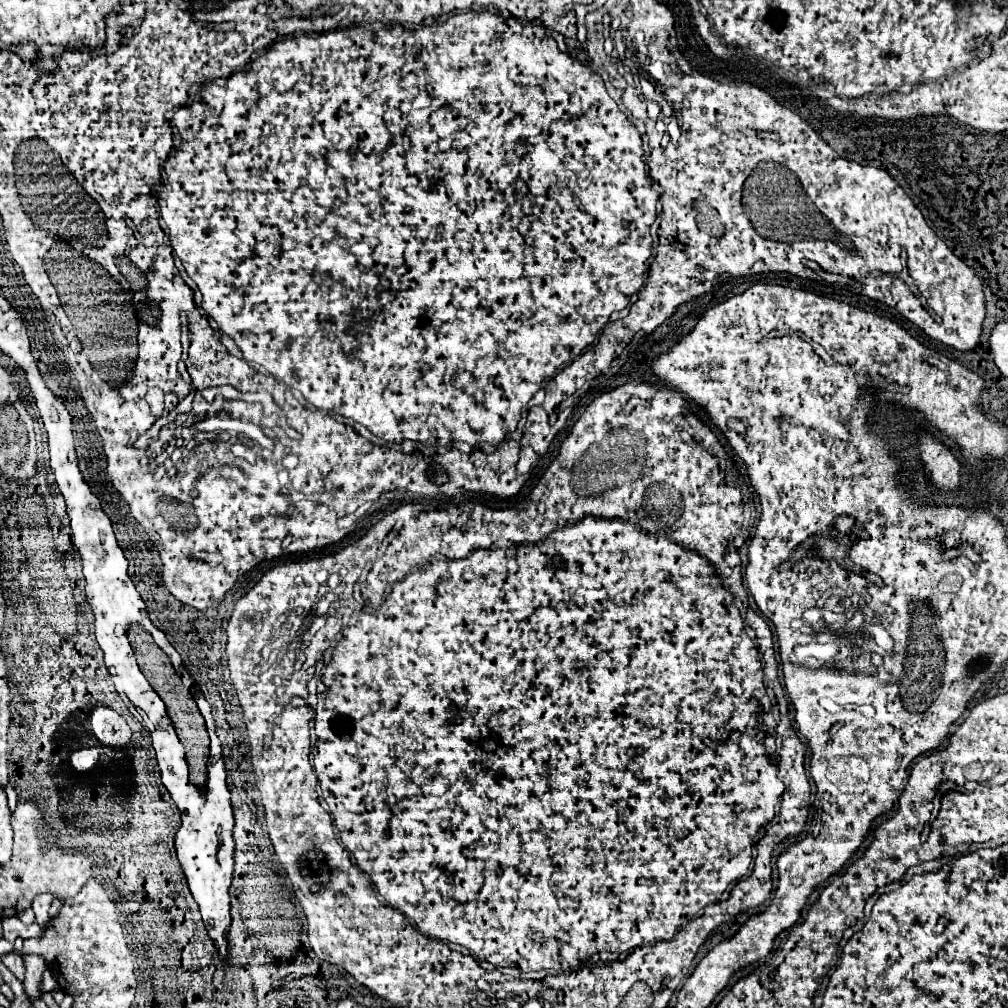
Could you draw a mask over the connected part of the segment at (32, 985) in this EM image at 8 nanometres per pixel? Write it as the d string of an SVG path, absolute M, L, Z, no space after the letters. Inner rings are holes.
M22 953L22 959L24 959L24 967L26 967L26 981L24 981L24 989L30 997L40 997L38 993L38 987L40 987L40 979L42 979L42 973L46 969L46 961L42 955L24 955Z

